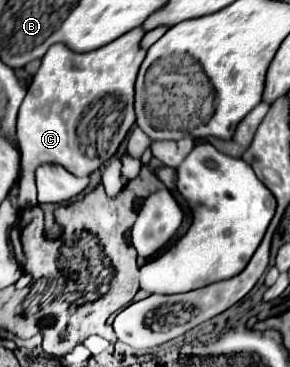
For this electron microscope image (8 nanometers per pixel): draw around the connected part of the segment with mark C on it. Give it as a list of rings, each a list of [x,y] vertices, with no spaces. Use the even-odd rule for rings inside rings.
[[[141,27],[129,31],[127,35],[121,35],[119,39],[111,41],[105,47],[99,47],[95,51],[89,53],[75,53],[69,47],[57,43],[51,45],[49,51],[45,53],[41,67],[37,71],[37,75],[33,77],[29,89],[27,89],[27,97],[19,109],[19,117],[17,117],[17,137],[19,137],[19,149],[21,149],[21,179],[19,179],[19,205],[17,211],[25,211],[29,207],[38,205],[37,190],[35,185],[35,167],[43,165],[43,163],[57,163],[63,165],[65,169],[69,169],[69,173],[73,173],[75,177],[85,177],[91,175],[97,167],[103,165],[103,161],[97,159],[89,159],[87,155],[81,153],[79,147],[79,137],[77,137],[77,123],[81,121],[83,111],[95,103],[95,99],[103,99],[105,95],[125,95],[127,107],[133,107],[133,87],[135,87],[136,77],[143,59],[145,59],[145,49],[141,49],[141,39],[143,39],[145,31]]]

